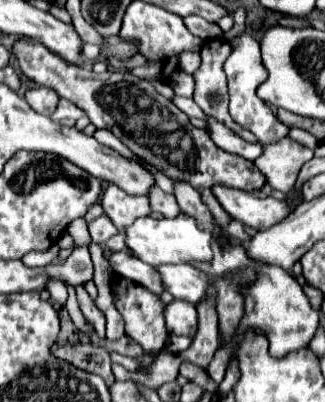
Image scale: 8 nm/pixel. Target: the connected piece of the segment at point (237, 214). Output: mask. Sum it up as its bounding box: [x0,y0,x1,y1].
[211,184,289,230]

